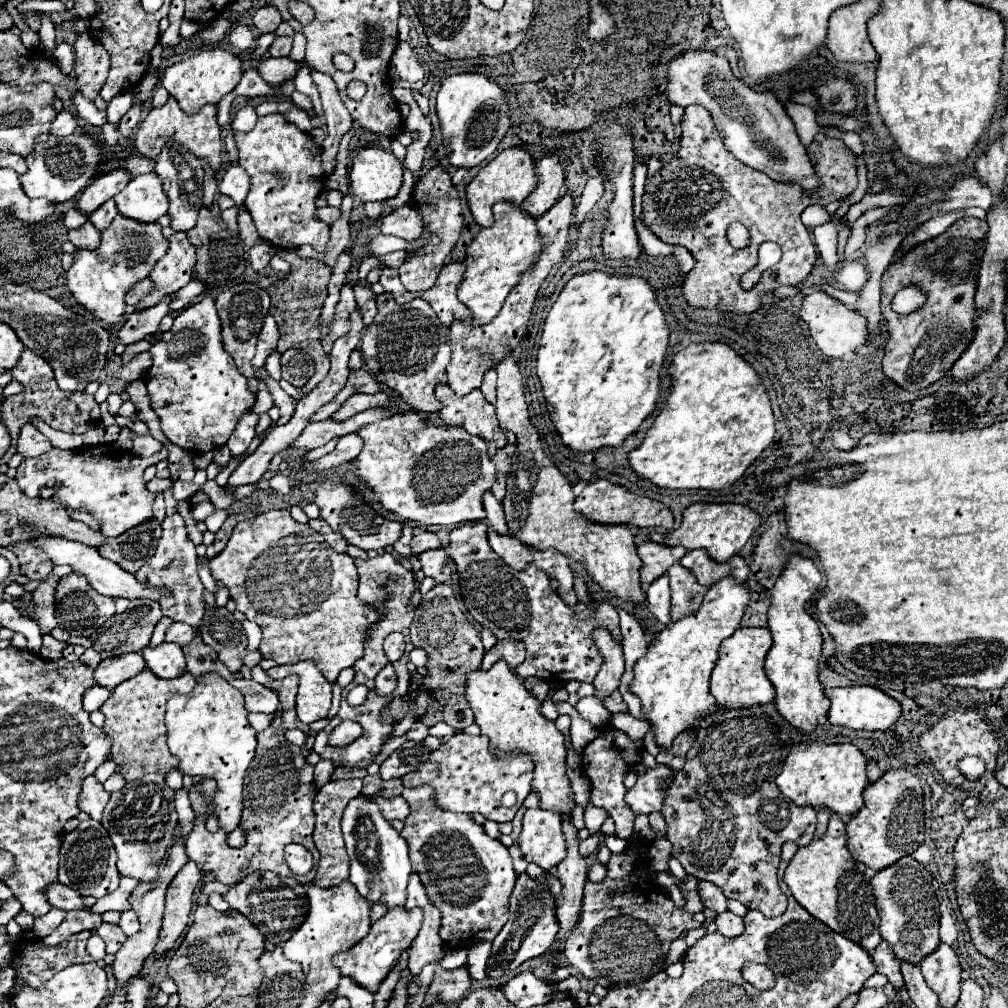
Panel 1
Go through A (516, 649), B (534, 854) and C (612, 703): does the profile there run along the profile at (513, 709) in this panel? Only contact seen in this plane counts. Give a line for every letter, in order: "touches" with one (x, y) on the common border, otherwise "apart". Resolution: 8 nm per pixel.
A: touches (496, 661)
B: touches (551, 811)
C: apart

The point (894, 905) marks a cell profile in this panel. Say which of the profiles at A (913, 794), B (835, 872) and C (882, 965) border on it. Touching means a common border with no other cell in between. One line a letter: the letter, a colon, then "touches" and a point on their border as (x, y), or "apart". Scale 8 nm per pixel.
A: touches (894, 862)
B: touches (875, 905)
C: touches (891, 948)

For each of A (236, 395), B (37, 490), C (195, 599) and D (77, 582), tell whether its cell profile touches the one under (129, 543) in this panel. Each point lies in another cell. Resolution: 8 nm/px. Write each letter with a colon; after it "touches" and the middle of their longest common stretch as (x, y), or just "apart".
A: apart
B: touches (130, 528)
C: touches (155, 551)
D: apart

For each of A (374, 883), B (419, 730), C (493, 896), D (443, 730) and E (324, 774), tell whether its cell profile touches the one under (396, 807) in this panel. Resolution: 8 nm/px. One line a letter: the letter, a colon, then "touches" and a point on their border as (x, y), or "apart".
A: touches (380, 810)
B: apart
C: touches (408, 805)
D: apart
E: apart

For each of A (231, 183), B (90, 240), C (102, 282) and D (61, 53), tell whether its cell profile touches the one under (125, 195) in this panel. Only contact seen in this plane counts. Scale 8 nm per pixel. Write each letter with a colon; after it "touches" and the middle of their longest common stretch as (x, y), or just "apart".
A: apart
B: apart
C: touches (136, 219)
D: apart

